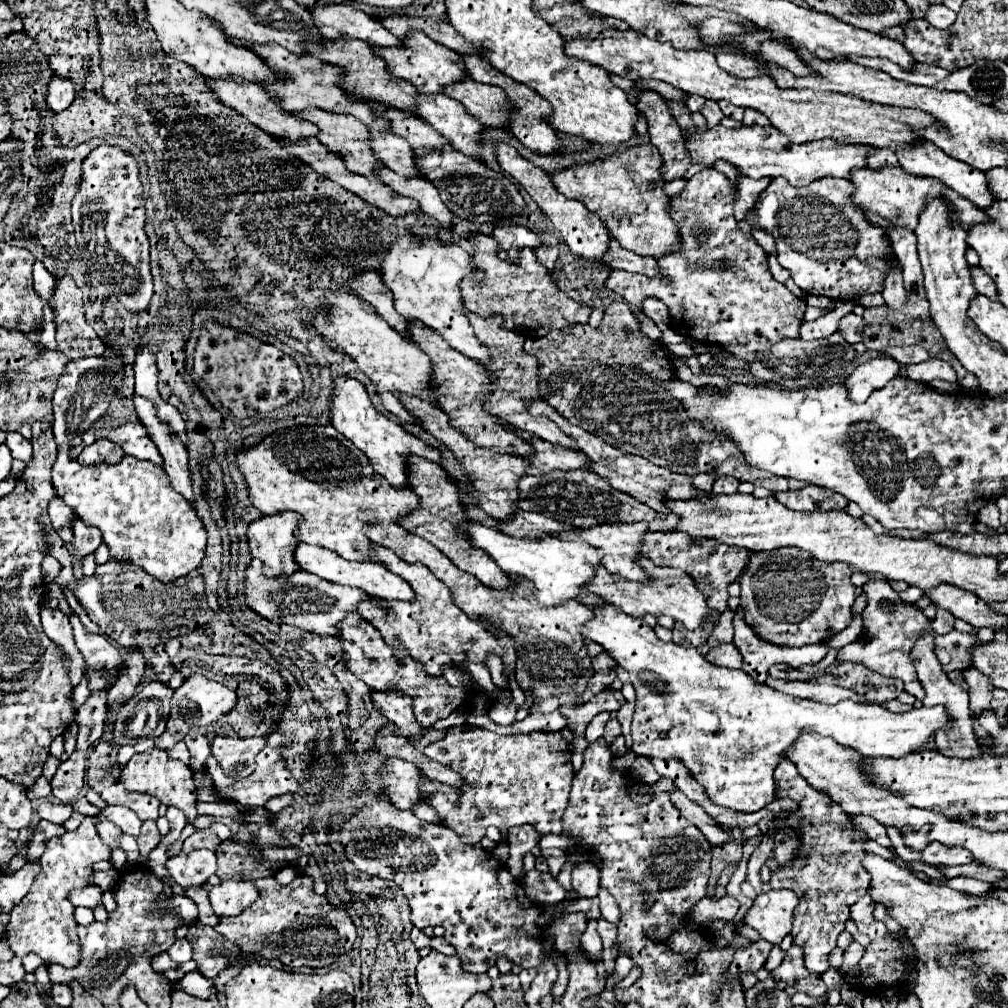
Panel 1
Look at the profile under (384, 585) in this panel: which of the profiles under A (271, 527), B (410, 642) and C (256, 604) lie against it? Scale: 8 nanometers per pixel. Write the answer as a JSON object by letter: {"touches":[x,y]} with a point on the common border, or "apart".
{"A":{"touches":[293,556]},"B":{"touches":[400,578]},"C":{"touches":[335,582]}}

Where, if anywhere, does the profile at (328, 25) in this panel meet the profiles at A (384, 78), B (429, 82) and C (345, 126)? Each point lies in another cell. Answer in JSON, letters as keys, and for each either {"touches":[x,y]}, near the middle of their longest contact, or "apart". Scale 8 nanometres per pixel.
{"A":{"touches":[349,37]},"B":{"touches":[387,47]},"C":"apart"}

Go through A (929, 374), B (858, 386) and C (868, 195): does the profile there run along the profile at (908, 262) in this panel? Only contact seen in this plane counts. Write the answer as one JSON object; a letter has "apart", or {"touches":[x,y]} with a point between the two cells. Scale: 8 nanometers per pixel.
{"A":{"touches":[925,360]},"B":{"touches":[892,358]},"C":{"touches":[901,226]}}

